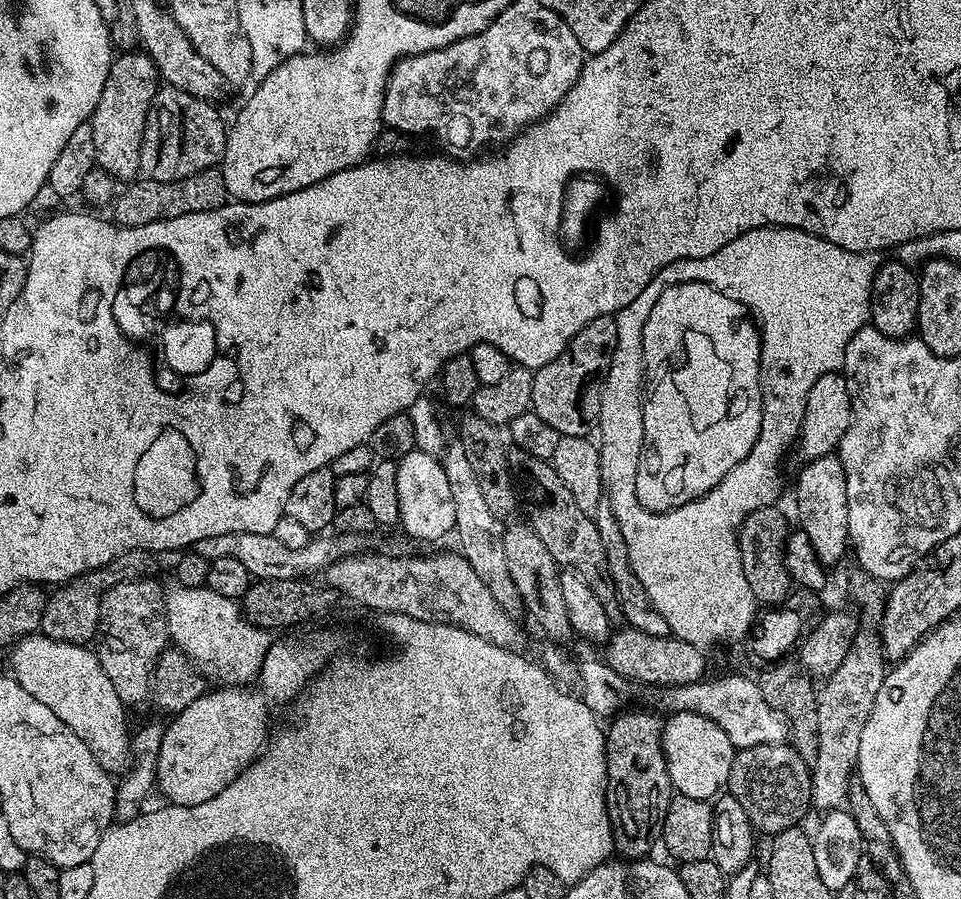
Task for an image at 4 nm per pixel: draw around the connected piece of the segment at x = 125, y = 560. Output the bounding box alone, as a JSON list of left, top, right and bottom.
[39,550,154,645]

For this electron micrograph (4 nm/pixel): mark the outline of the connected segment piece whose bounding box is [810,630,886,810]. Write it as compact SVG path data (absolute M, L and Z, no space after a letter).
M857 631L842 666L823 681L816 697L818 706L818 758L811 761L812 802L820 810L844 808L848 787L854 783L858 742L862 742L862 730L874 710L874 698L882 690L886 675L884 647L880 645L879 631Z

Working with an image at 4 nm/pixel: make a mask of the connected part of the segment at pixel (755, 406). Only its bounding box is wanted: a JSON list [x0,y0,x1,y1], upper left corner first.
[634,284,762,512]

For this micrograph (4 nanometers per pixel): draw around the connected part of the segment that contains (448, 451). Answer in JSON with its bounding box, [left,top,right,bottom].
[442,438,525,619]

